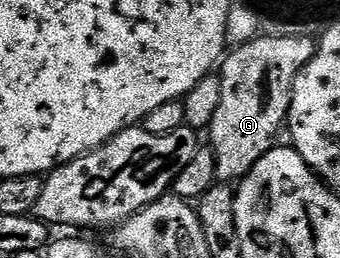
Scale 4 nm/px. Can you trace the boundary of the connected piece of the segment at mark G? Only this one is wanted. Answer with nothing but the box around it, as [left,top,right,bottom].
[208,34,316,181]

